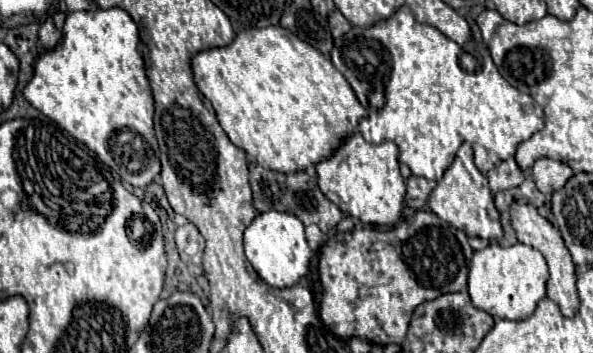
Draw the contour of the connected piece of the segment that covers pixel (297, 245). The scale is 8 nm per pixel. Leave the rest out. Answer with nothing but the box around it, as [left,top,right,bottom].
[244,212,312,288]

